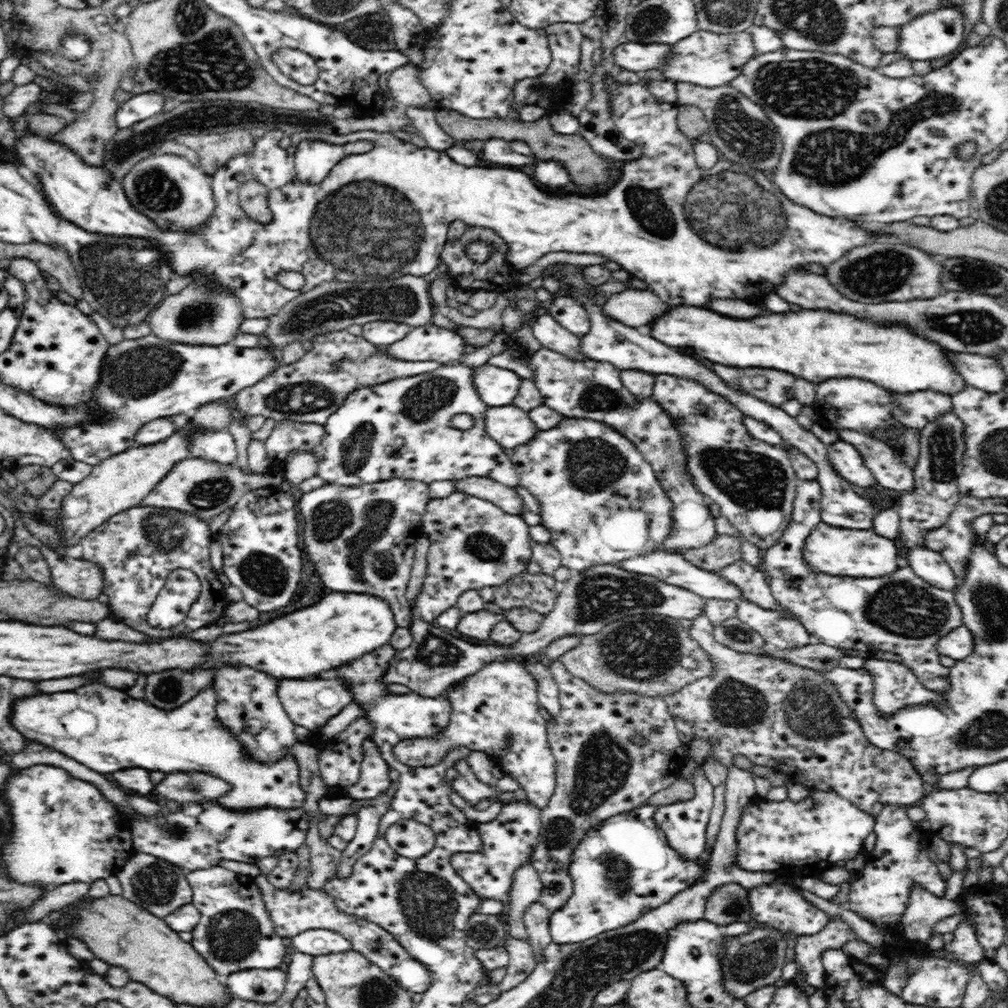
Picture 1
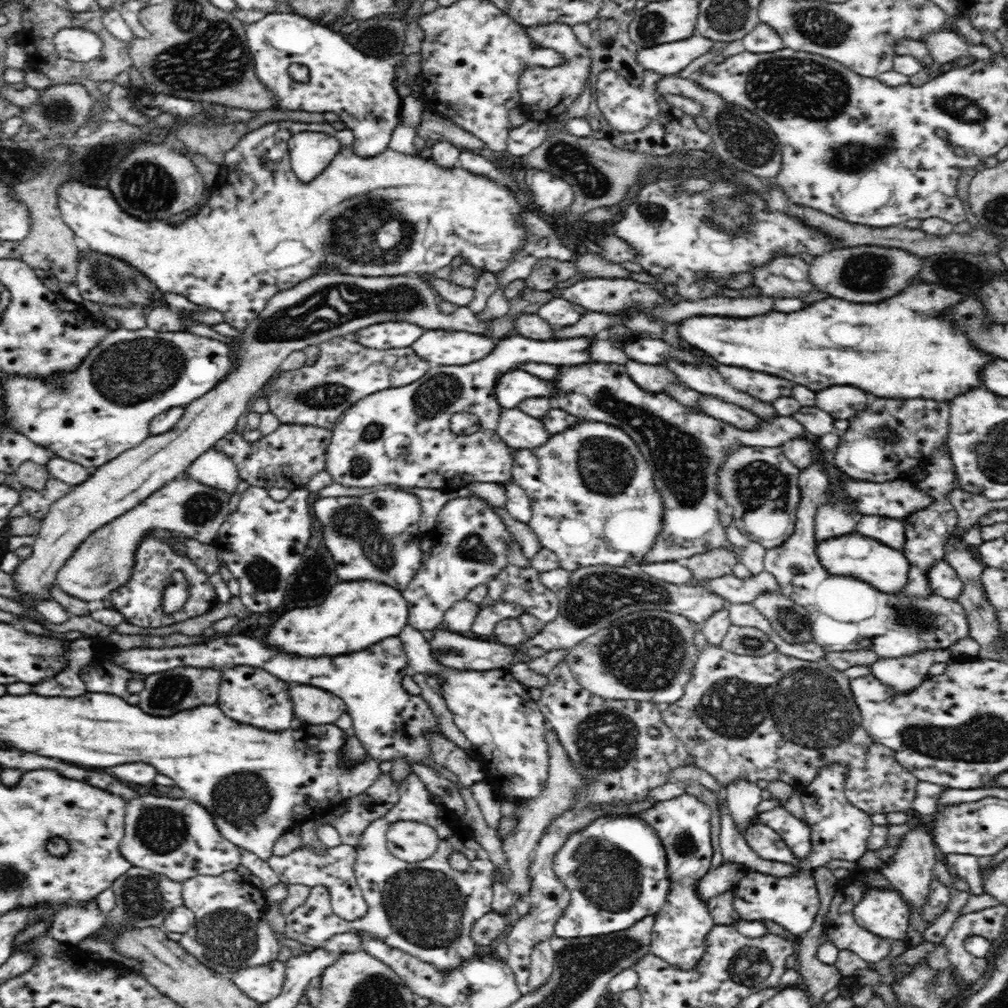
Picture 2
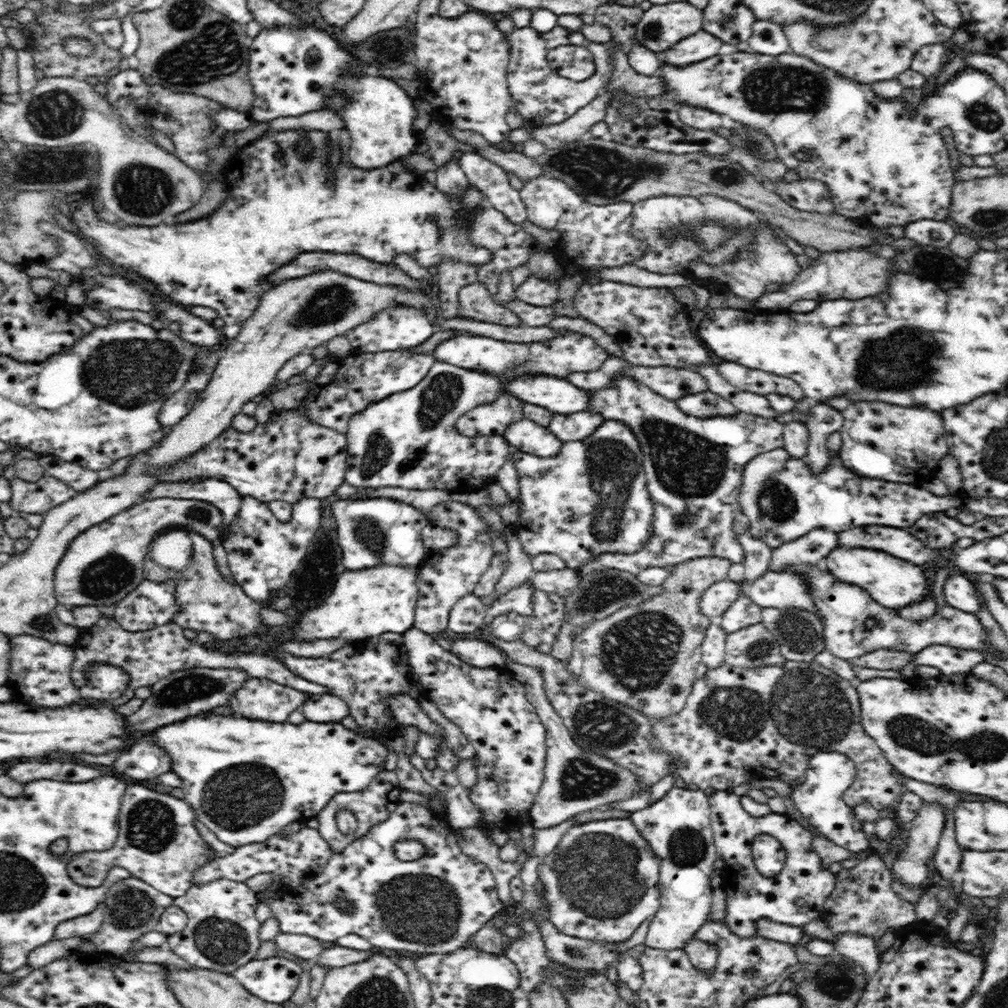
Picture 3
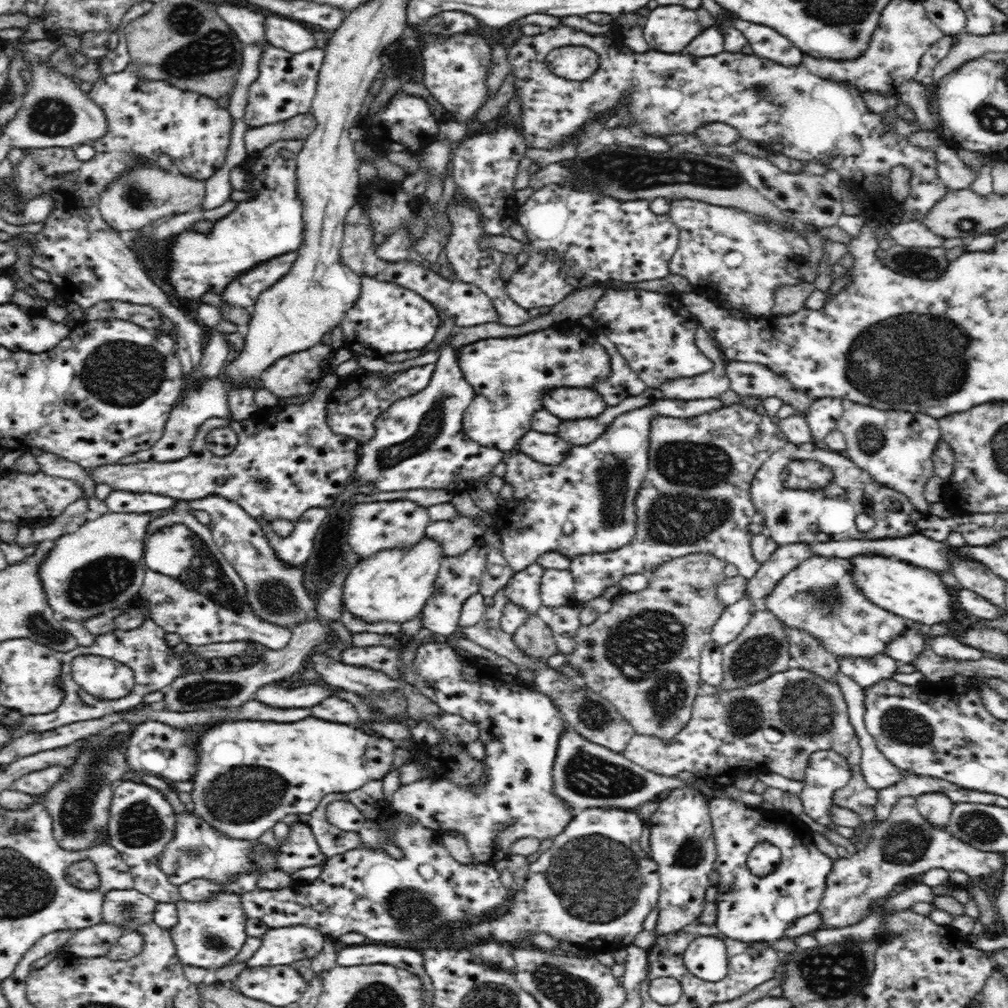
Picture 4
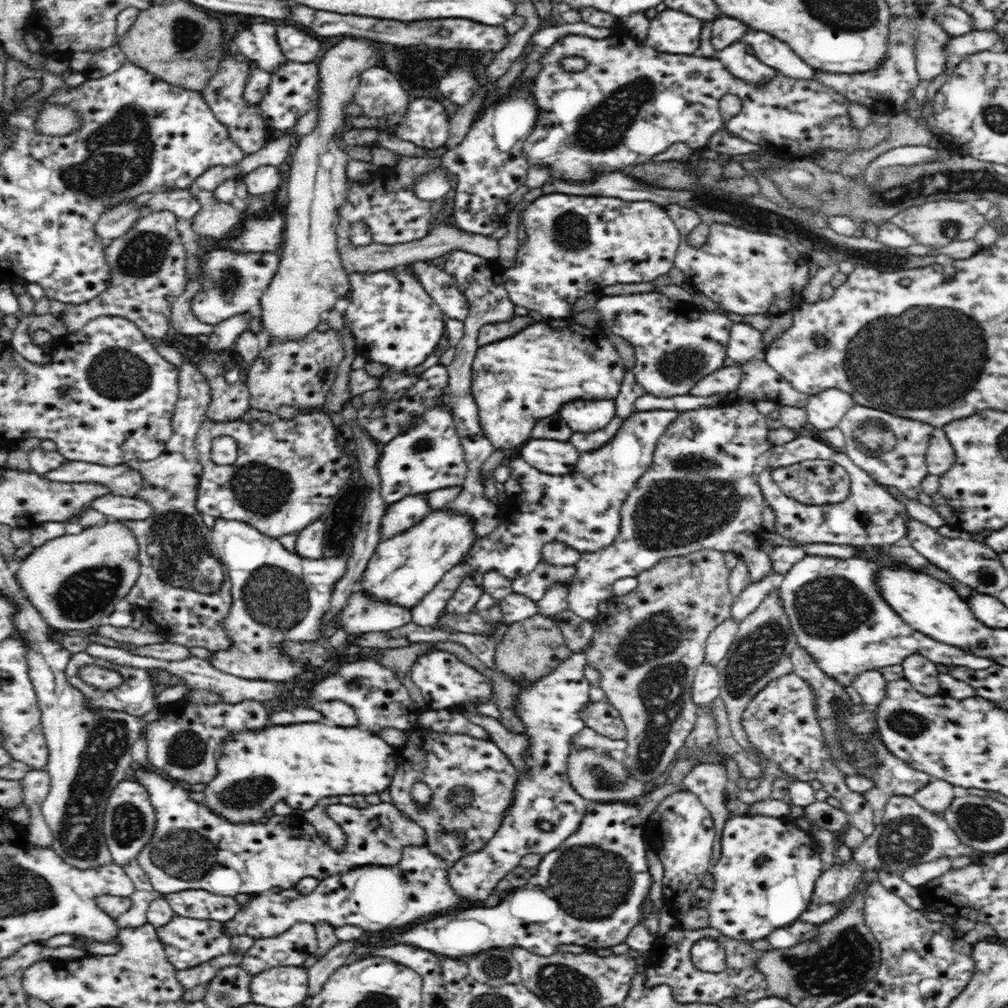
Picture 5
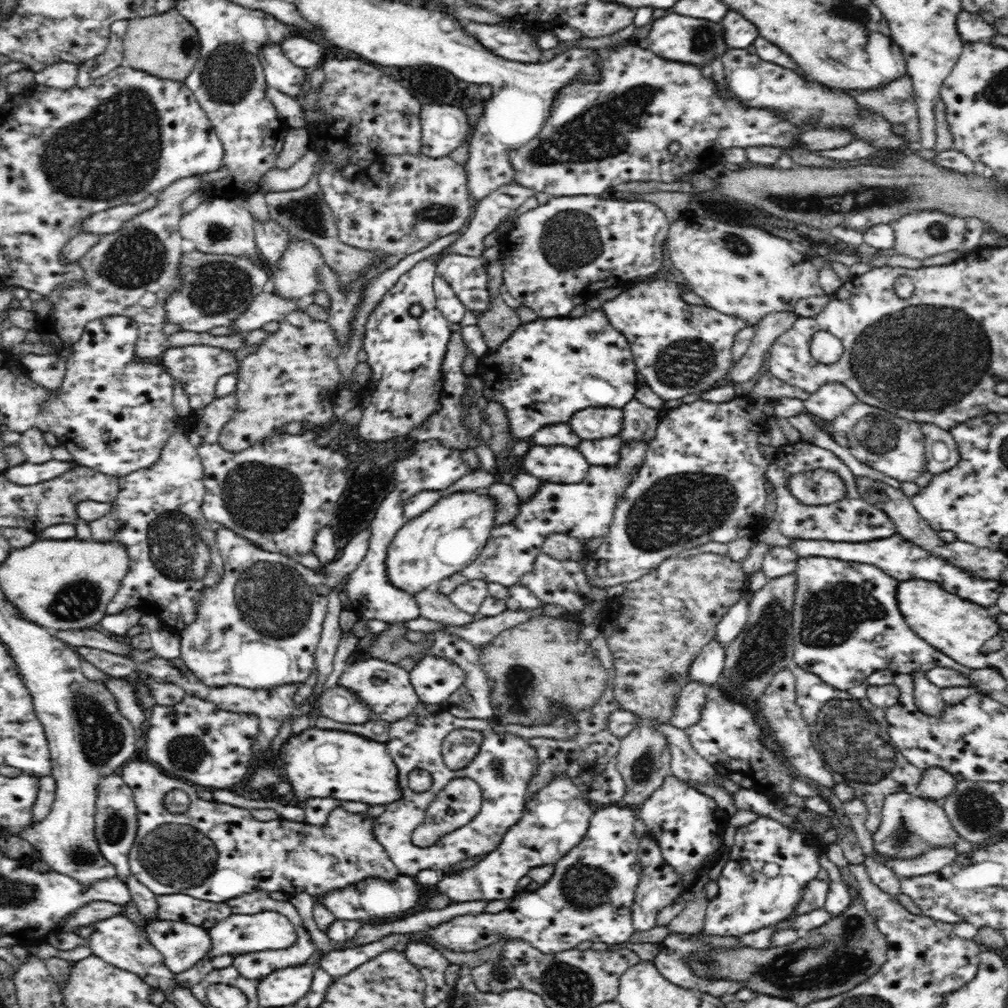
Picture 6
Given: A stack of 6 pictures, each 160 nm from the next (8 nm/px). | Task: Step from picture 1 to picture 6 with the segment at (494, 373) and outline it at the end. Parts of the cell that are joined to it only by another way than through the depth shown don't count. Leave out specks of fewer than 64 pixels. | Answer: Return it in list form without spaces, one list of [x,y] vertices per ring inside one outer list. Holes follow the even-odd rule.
[[[586,408],[574,414],[569,424],[582,440],[621,436],[624,428],[624,412],[616,408]]]

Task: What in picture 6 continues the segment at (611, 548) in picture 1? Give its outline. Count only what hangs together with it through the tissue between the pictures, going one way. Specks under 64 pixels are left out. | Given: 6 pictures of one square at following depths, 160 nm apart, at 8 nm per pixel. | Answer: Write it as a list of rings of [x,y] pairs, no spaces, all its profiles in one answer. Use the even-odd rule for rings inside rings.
[[[629,442],[622,446],[620,464],[614,470],[592,466],[582,484],[544,483],[530,500],[521,503],[519,515],[513,521],[493,528],[481,555],[470,566],[440,580],[435,586],[436,589],[448,595],[454,588],[476,579],[498,583],[508,588],[518,584],[520,579],[532,570],[544,540],[552,533],[572,536],[580,542],[597,537],[604,538],[617,500],[631,483],[633,473],[643,465],[646,450],[645,442]]]

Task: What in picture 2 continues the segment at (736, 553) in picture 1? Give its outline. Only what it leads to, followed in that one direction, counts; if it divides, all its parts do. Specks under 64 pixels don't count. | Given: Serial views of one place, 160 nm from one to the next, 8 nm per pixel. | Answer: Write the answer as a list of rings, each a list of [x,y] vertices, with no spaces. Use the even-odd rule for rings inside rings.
[[[726,548],[698,554],[683,561],[686,568],[692,572],[690,584],[694,585],[717,579],[719,576],[732,575],[737,562],[733,550]]]

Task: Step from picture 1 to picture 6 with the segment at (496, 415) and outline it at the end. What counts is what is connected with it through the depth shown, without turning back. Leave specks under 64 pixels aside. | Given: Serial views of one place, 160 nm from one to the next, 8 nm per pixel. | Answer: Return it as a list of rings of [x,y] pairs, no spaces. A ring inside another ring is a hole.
[[[531,445],[529,452],[524,455],[524,470],[527,474],[538,478],[544,483],[582,484],[592,466],[577,449],[570,446],[536,446]]]

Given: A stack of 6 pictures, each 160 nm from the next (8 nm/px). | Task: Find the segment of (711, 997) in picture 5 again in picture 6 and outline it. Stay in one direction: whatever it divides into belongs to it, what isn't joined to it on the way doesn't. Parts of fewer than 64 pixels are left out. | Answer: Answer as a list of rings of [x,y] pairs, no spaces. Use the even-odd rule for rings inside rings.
[[[669,934],[663,942],[658,943],[660,952],[653,962],[666,980],[682,986],[707,992],[712,996],[734,994],[743,989],[742,983],[733,980],[701,979],[686,965],[685,957],[695,951],[704,951],[708,946],[688,939],[686,935]]]

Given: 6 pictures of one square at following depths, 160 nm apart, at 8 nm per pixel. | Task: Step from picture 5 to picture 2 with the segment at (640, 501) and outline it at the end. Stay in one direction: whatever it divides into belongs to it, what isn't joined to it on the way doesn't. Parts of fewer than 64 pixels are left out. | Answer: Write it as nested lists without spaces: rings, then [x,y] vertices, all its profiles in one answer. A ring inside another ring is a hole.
[[[583,363],[579,366],[562,367],[559,375],[552,380],[559,392],[554,400],[549,400],[551,409],[562,409],[574,415],[580,421],[604,422],[620,428],[634,440],[646,464],[653,473],[653,482],[664,503],[662,528],[653,548],[636,565],[652,563],[683,562],[692,556],[726,548],[734,550],[734,545],[727,540],[727,532],[720,522],[718,502],[722,499],[719,493],[720,470],[724,468],[728,455],[736,448],[778,448],[788,440],[804,437],[817,443],[818,439],[807,434],[800,423],[790,417],[779,416],[772,419],[756,418],[759,428],[755,430],[740,429],[734,424],[726,423],[694,411],[690,406],[682,405],[666,393],[648,392],[640,388],[630,378],[625,365],[606,363]]]

